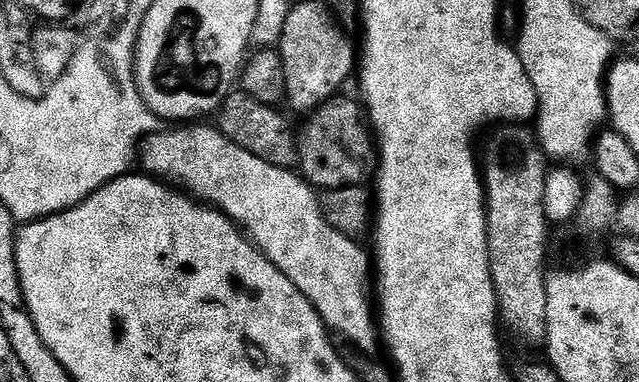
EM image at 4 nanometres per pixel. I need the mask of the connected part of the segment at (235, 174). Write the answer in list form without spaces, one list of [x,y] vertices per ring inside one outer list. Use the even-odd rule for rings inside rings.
[[[178,125],[170,129],[174,131],[160,129],[146,138],[140,147],[141,170],[191,197],[205,201],[237,223],[266,259],[272,261],[272,265],[276,265],[276,269],[280,269],[280,273],[284,273],[284,277],[288,277],[288,281],[292,281],[292,285],[296,285],[304,297],[308,297],[331,332],[339,331],[351,343],[351,348],[374,353],[380,347],[380,327],[372,302],[372,259],[367,248],[365,251],[361,242],[349,239],[328,225],[315,188],[301,174],[284,167],[274,167],[268,161],[260,161],[260,157],[248,153],[248,149],[240,149],[240,145],[232,142],[217,126],[198,126],[202,125]]]

